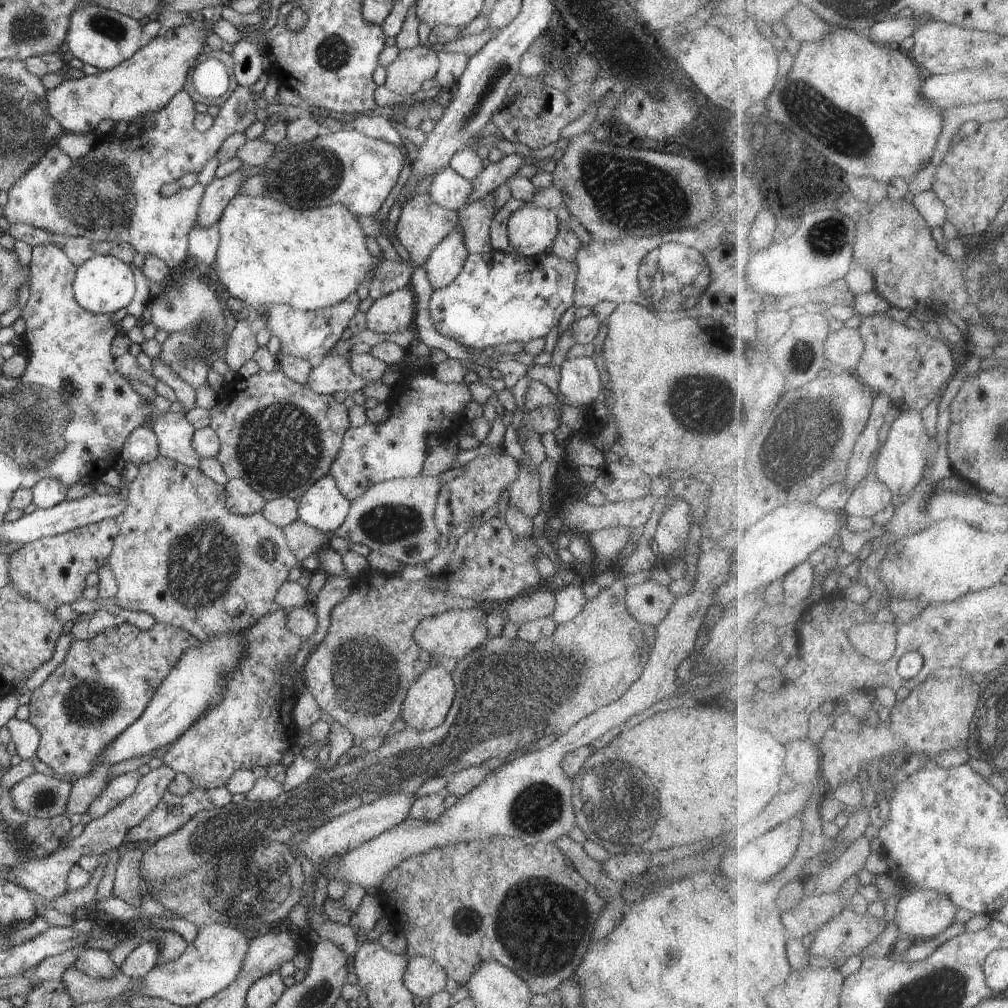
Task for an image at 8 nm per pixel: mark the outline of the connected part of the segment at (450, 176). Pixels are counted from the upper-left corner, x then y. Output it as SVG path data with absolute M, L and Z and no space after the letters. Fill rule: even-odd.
M451 167L434 176L428 190L428 196L438 206L458 212L466 207L470 194L472 181L462 178Z

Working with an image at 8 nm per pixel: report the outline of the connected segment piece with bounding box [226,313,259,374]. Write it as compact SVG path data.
M250 315L240 316L226 345L226 364L238 374L240 368L253 358L258 350L256 336L250 329Z

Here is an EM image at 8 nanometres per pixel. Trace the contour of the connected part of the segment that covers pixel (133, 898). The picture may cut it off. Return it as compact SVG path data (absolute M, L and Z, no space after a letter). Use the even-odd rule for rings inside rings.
M126 841L118 850L120 860L116 868L116 879L114 880L113 896L126 902L130 906L140 908L142 904L142 883L139 875L141 864L142 846L141 842Z

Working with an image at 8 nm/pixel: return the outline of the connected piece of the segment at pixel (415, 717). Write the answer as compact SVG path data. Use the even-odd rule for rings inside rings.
M440 664L431 666L410 686L401 706L401 718L417 732L433 731L444 722L455 696L452 674Z

